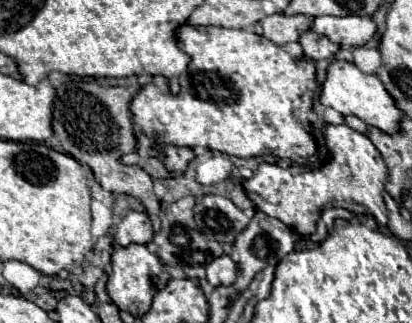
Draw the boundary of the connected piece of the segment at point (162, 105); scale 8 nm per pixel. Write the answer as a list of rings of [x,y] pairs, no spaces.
[[[182,25],[176,37],[178,47],[192,57],[190,69],[180,75],[180,93],[172,95],[168,81],[162,76],[156,76],[152,83],[140,87],[140,91],[130,101],[132,123],[148,139],[154,139],[162,145],[178,145],[190,149],[206,147],[210,151],[220,151],[242,159],[258,155],[306,159],[316,153],[316,143],[308,131],[308,113],[312,109],[312,97],[316,93],[316,71],[310,61],[290,57],[278,45],[248,29],[198,29],[192,25]]]

